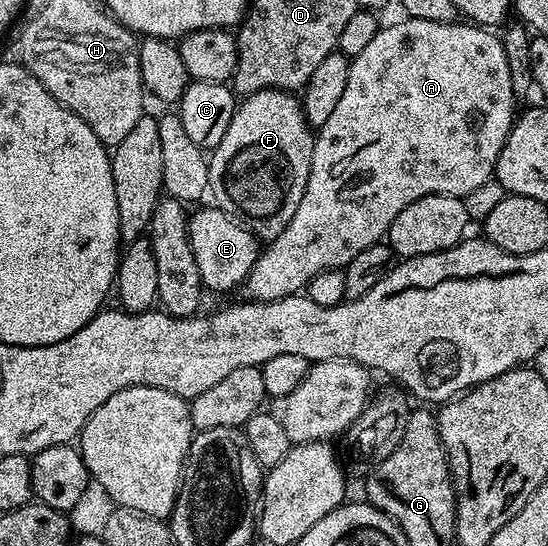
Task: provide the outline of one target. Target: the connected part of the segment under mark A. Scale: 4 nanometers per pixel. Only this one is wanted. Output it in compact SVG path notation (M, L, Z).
M410 17L401 19L400 23L391 23L388 27L387 24L380 26L377 37L373 37L373 41L369 41L369 45L365 45L365 49L361 49L361 53L357 53L351 59L349 82L345 84L345 94L341 96L341 102L333 109L329 121L325 121L325 125L318 128L315 136L307 192L301 197L301 205L297 205L297 213L293 213L293 221L285 225L283 232L276 239L270 240L265 249L260 250L259 260L247 274L245 290L251 294L248 296L252 300L268 303L274 299L283 299L286 295L300 294L306 288L307 282L317 277L317 273L342 269L349 261L353 261L353 257L357 257L357 253L361 253L361 249L369 249L369 245L380 242L393 225L397 213L405 209L405 205L426 195L464 197L489 182L494 176L497 157L509 137L511 124L517 118L517 100L513 93L509 63L506 61L506 53L500 36L494 30L480 27L470 21L442 23L441 21L421 21Z

